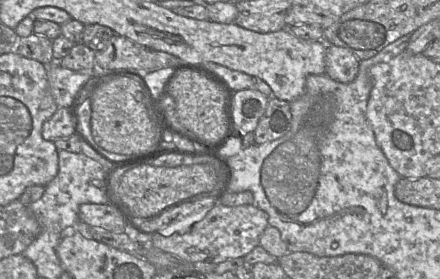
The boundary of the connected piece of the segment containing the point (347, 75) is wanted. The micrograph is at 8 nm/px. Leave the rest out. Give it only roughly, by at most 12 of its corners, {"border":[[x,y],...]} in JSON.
{"border":[[327,45],[326,74],[351,83],[360,61],[348,49]]}

